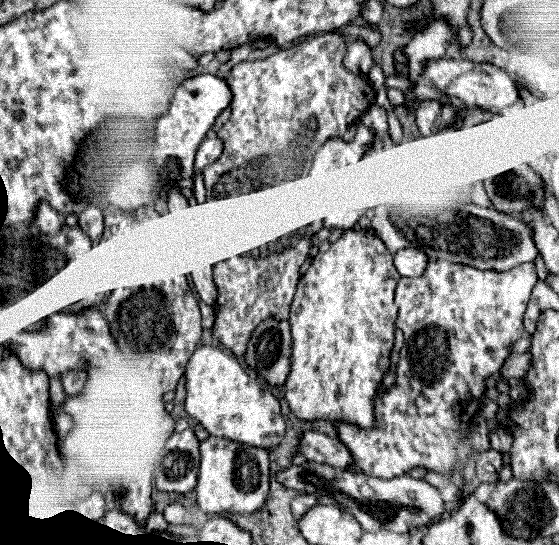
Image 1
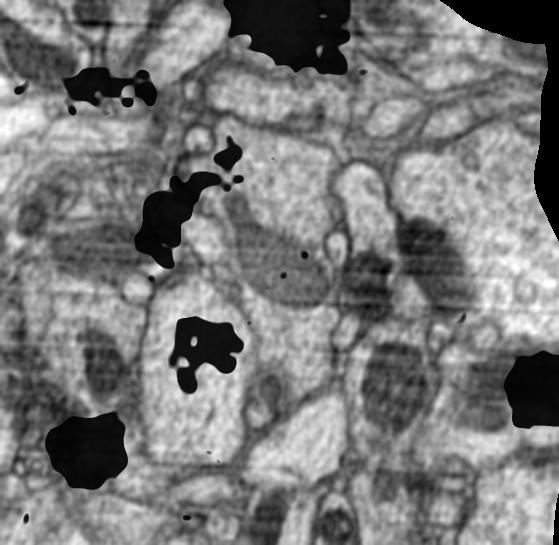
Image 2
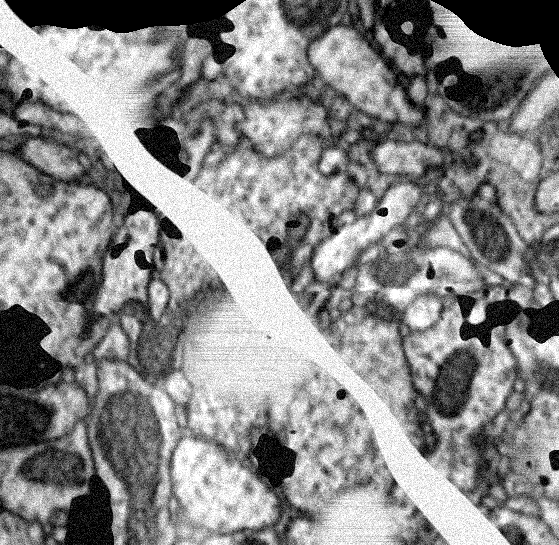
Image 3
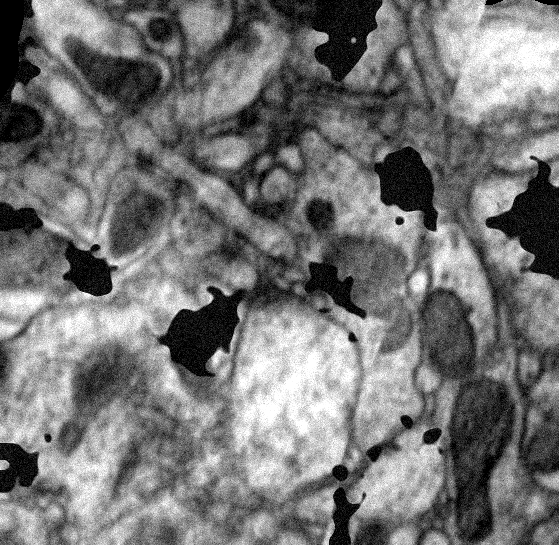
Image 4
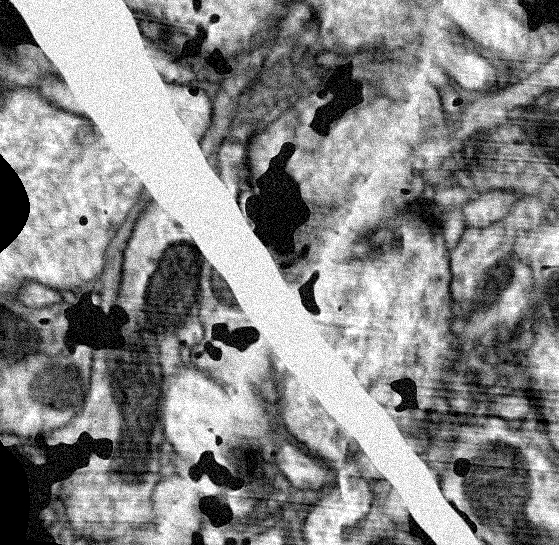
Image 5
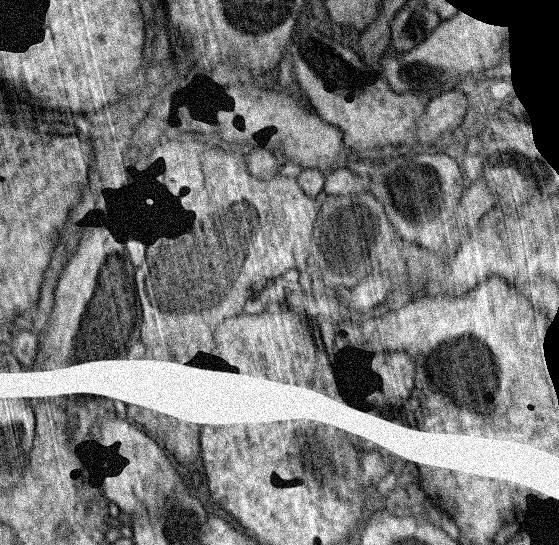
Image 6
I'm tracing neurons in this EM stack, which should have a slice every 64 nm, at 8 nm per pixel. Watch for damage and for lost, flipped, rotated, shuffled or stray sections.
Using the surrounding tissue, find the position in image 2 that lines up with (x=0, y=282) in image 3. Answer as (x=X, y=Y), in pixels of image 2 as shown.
(x=508, y=244)

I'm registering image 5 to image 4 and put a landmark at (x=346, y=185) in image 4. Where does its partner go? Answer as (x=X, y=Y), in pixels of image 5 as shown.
(x=338, y=152)

